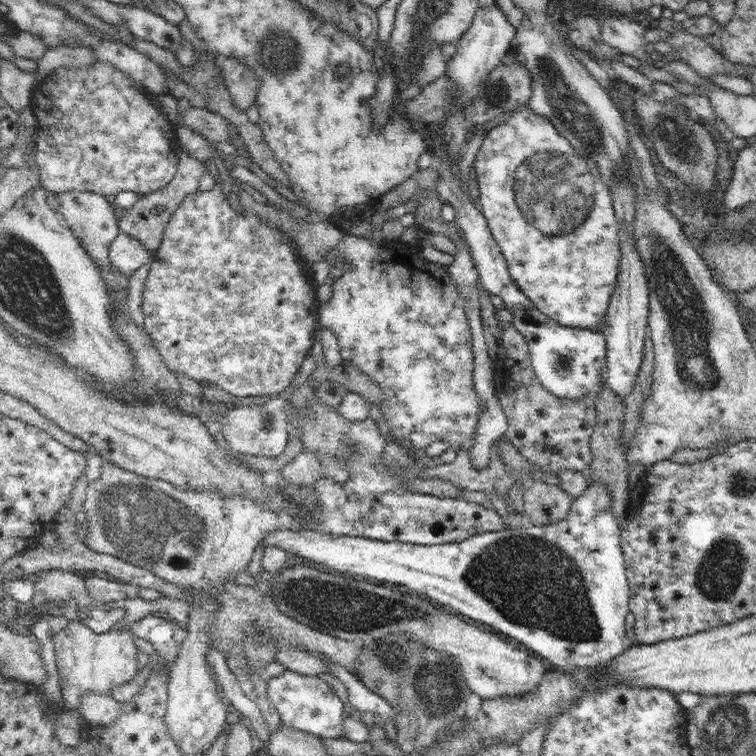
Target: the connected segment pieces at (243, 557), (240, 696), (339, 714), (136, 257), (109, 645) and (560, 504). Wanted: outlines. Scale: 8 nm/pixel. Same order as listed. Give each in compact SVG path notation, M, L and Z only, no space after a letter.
M104 462L104 474L96 484L90 484L86 494L88 512L88 532L86 542L88 548L100 554L122 558L128 564L140 566L144 570L152 570L164 582L178 584L184 590L200 590L208 592L210 588L226 586L228 574L238 574L238 570L246 568L252 552L258 544L262 544L268 532L280 530L282 512L274 512L264 504L258 504L254 498L246 494L230 494L224 496L218 490L178 490L170 482L160 478L138 476L130 470L122 470L110 462Z
M208 644L210 648L206 650L206 664L212 672L218 674L218 684L222 686L222 696L224 700L236 710L240 712L240 716L246 720L248 724L248 730L256 732L256 736L266 744L268 740L268 728L266 728L266 722L260 714L260 710L256 708L256 704L252 700L248 700L242 692L242 686L238 684L236 676L230 672L228 668L228 662L226 662L226 656L222 650L218 650L216 646Z
M284 670L280 676L270 678L268 698L270 698L272 706L278 710L282 726L304 730L312 736L320 736L322 740L342 736L342 718L346 716L344 704L342 704L340 696L336 692L332 692L332 686L326 684L322 678Z
M124 232L118 234L118 238L112 242L108 258L112 268L122 276L122 278L132 278L134 272L138 272L150 256L150 250L142 246L134 236L128 236Z
M70 622L54 638L56 664L60 672L60 688L68 710L80 710L86 696L114 696L114 688L126 686L138 676L138 648L134 632L118 624L114 630L94 634L80 622Z
M530 482L524 492L524 510L526 510L524 514L526 518L530 518L532 526L548 526L564 520L572 508L572 502L574 498L570 498L570 494L566 494L558 486L546 486L544 482Z

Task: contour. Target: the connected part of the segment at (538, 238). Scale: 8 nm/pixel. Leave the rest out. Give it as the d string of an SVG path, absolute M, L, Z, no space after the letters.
M522 104L518 110L514 110L502 124L498 124L496 128L492 128L490 132L486 132L484 142L476 154L476 162L474 162L474 170L476 170L476 180L480 186L480 206L484 212L484 218L488 222L488 228L494 236L494 240L498 242L510 276L518 282L518 286L524 290L524 294L536 304L536 308L544 314L550 316L554 322L562 324L562 326L570 326L570 328L582 328L582 330L592 330L596 326L602 328L602 322L606 322L606 314L608 314L608 306L612 302L612 294L614 288L618 284L618 276L620 276L620 224L616 220L616 212L614 212L614 202L612 202L612 192L610 188L602 182L600 174L596 168L590 166L586 156L580 156L574 146L556 132L554 124L548 122L544 116L538 116L530 104Z

